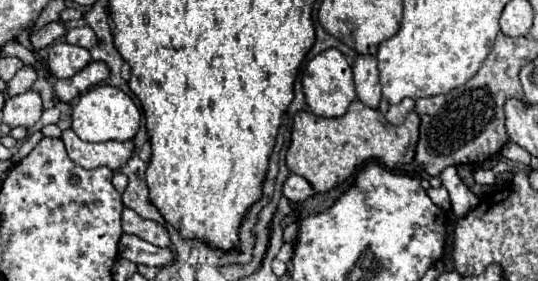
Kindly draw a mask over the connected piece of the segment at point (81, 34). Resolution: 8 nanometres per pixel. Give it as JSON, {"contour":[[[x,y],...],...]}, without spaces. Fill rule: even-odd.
{"contour":[[[90,26],[72,28],[72,30],[68,30],[68,34],[66,34],[66,42],[90,50],[90,48],[96,44],[96,34],[94,34],[94,30],[92,30]]]}

